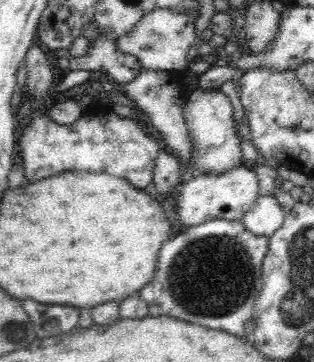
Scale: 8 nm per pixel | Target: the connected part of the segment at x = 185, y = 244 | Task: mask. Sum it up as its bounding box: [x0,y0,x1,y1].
[139,219,269,338]

